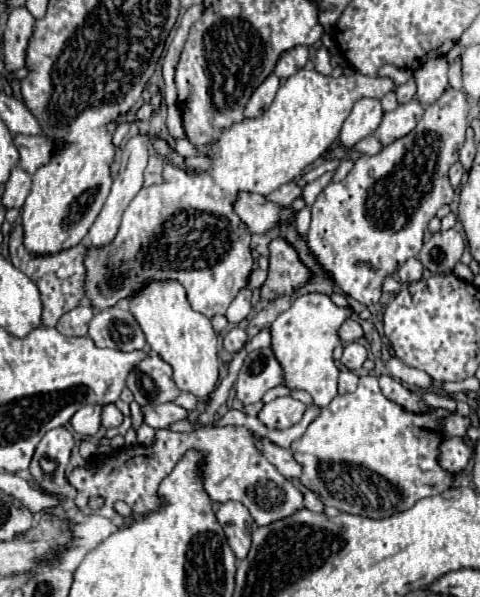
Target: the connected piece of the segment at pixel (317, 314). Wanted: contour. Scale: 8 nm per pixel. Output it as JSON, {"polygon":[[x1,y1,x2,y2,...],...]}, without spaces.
{"polygon":[[305,294,271,324,271,348,283,368,283,386,291,390,307,390,317,406,327,406,339,394,339,370,333,362,333,350,341,344,337,328,349,318,349,314,351,308,337,308,325,294]]}

